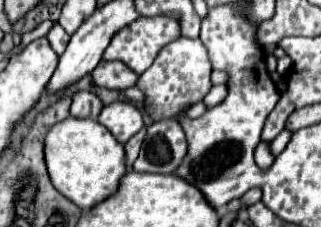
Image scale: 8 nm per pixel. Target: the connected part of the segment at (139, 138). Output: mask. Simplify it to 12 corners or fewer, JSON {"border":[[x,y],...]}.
{"border":[[145,128],[125,144],[127,166],[133,166],[145,138]]}

